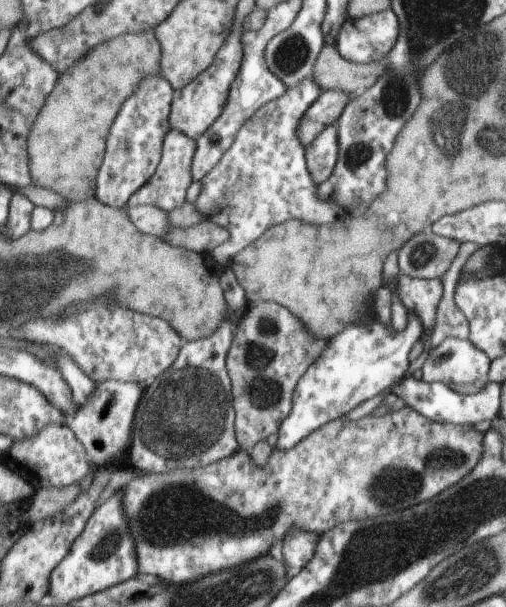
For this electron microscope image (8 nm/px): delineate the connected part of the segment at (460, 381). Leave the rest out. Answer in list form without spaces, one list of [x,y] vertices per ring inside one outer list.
[[[448,337],[430,349],[421,373],[427,383],[445,383],[463,389],[467,384],[488,380],[490,359],[468,339]]]

